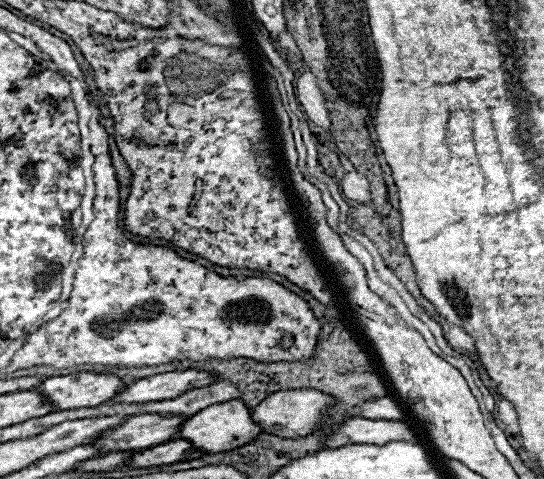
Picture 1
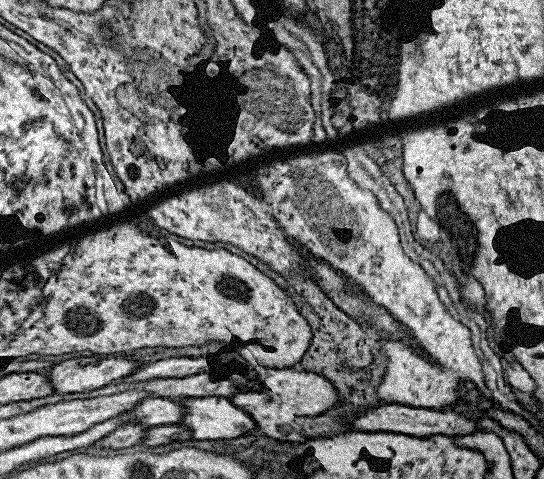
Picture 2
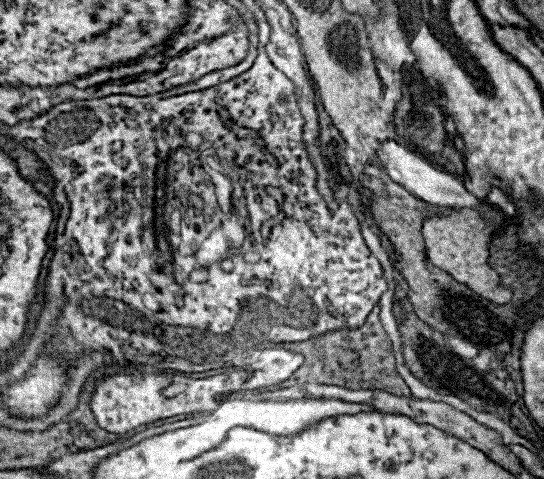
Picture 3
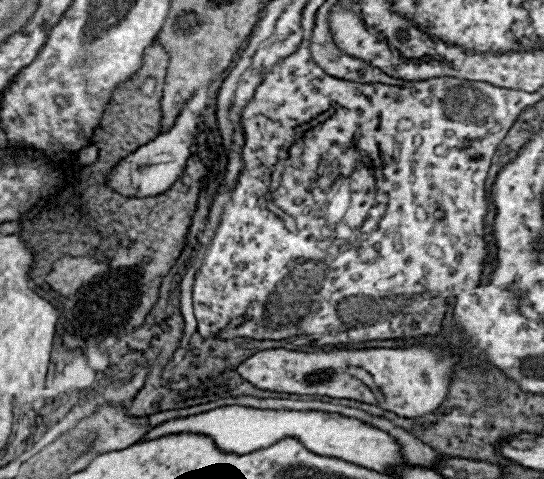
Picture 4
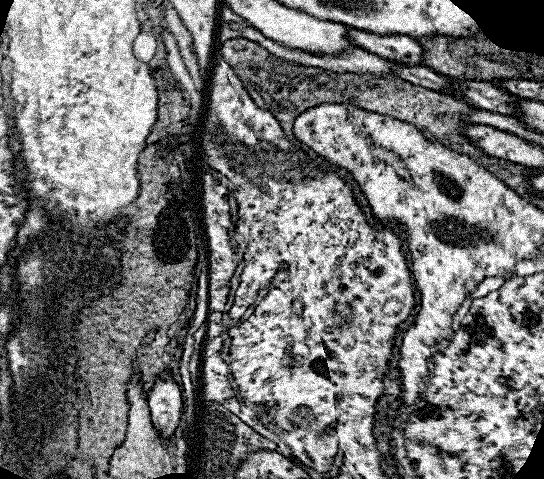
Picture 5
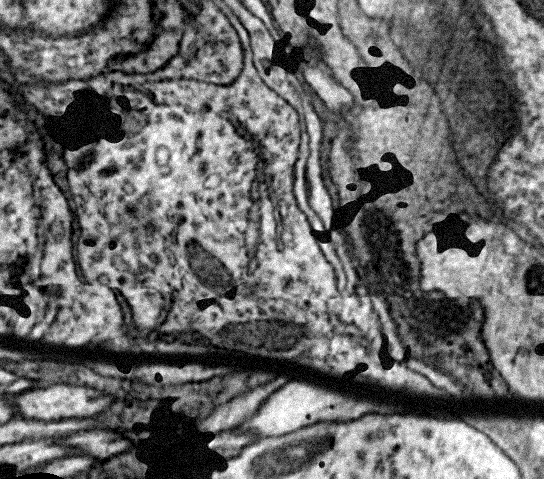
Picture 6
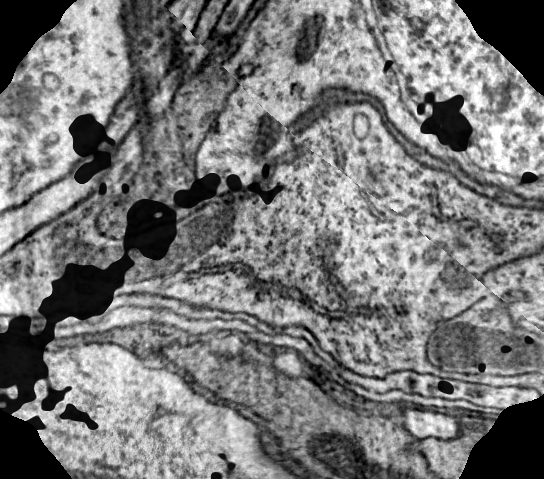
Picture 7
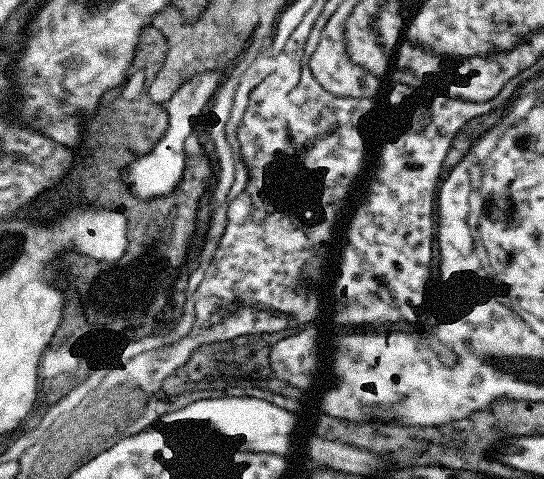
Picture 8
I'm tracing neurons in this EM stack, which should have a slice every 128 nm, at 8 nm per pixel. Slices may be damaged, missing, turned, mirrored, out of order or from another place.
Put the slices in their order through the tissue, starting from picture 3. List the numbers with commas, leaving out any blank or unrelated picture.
3, 4, 8, 6, 5, 7, 1, 2

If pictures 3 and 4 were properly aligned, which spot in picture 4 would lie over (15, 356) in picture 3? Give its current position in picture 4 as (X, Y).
(504, 359)

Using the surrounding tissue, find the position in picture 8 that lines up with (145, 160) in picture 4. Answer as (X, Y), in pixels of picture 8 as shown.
(144, 168)

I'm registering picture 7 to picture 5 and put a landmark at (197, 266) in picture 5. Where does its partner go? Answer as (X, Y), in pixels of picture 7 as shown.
(256, 335)

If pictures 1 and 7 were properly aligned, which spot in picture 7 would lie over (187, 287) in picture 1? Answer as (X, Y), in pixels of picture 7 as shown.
(291, 109)

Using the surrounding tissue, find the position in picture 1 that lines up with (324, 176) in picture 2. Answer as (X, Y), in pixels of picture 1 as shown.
(323, 224)

